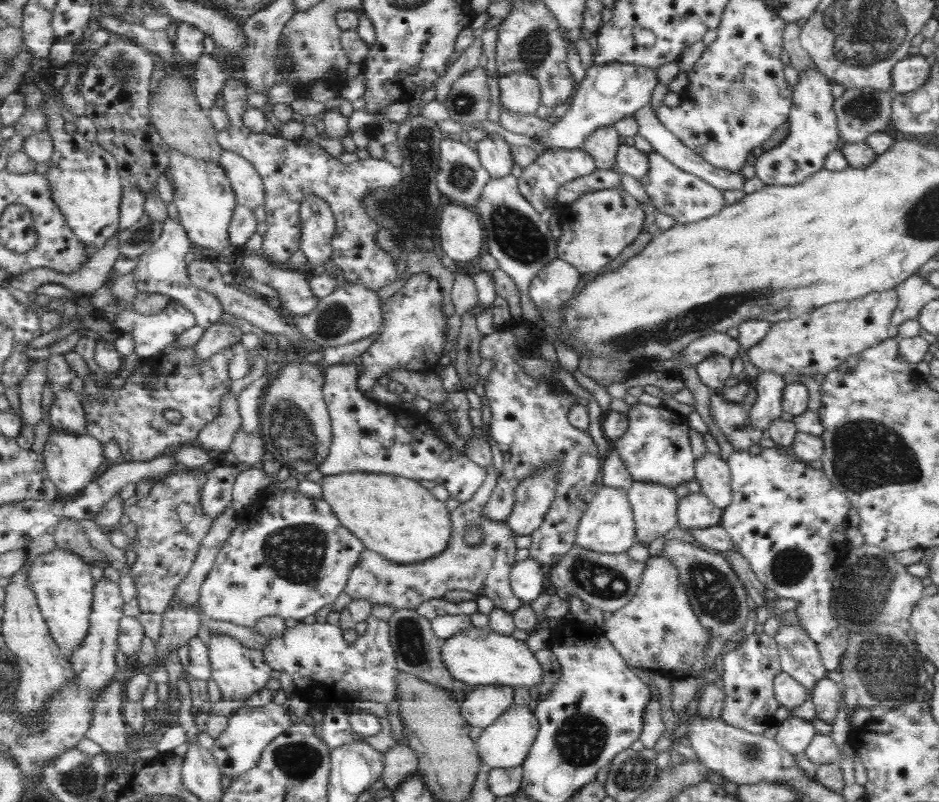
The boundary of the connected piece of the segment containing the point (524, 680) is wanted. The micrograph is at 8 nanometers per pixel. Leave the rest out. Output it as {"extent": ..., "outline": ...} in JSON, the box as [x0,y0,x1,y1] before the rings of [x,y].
{"extent":[442,625,546,688],"outline":[[[490,625],[482,628],[472,626],[460,634],[445,636],[445,641],[442,655],[454,678],[474,686],[496,684],[534,688],[542,684],[546,674],[537,651],[530,645],[529,640],[506,636],[505,633],[496,632]]]}

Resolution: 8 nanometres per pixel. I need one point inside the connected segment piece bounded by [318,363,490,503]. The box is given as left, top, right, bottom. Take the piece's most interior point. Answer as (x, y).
(371, 437)

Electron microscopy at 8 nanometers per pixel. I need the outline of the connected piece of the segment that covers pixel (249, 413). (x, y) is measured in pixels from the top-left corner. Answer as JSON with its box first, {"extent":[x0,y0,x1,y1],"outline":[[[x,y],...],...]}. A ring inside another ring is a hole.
{"extent":[239,370,272,433],"outline":[[[270,370],[264,376],[246,387],[239,396],[240,413],[244,417],[242,427],[254,433],[262,431],[262,404],[272,384]]]}

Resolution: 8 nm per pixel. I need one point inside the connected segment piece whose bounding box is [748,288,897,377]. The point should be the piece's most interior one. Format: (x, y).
(816, 342)

